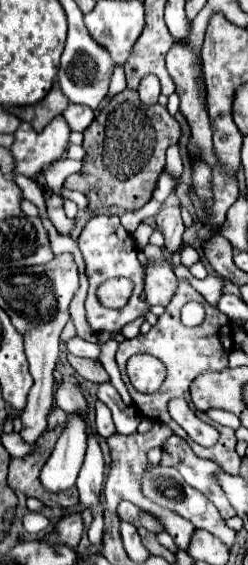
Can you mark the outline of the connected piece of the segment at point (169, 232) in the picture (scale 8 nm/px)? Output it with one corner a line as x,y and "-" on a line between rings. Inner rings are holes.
179,206
161,208
161,212
157,214
157,230
165,236
165,250
173,254
179,248
185,230

